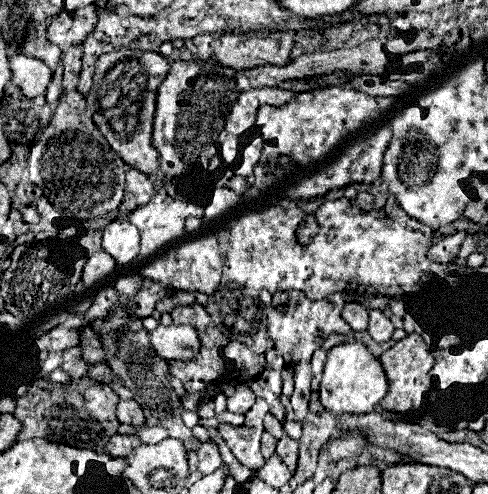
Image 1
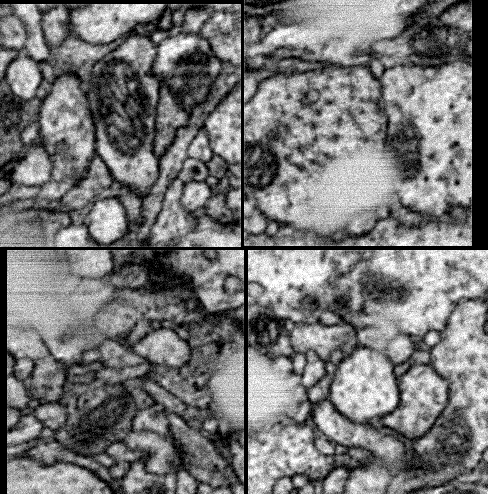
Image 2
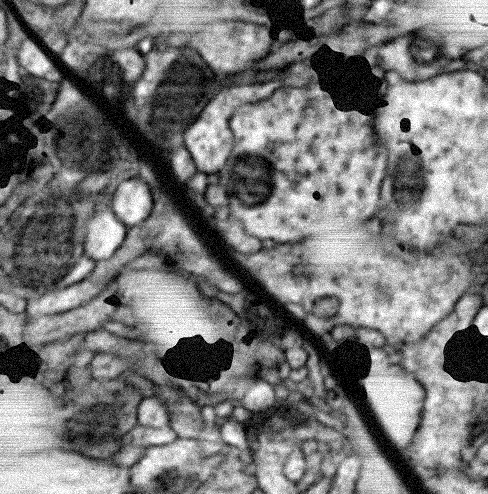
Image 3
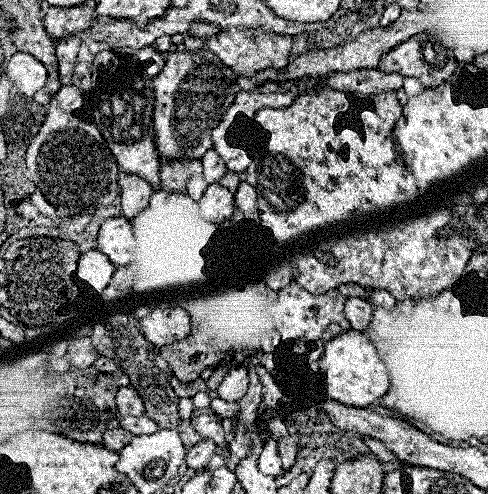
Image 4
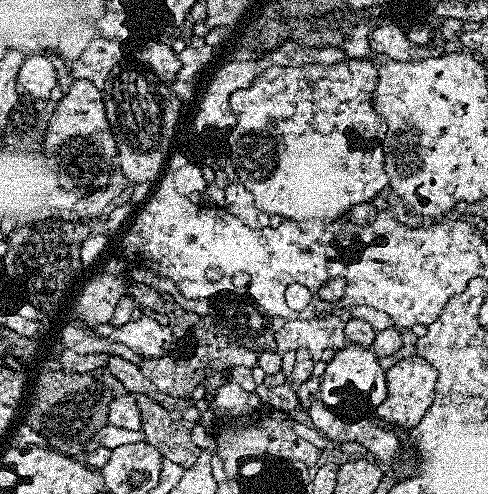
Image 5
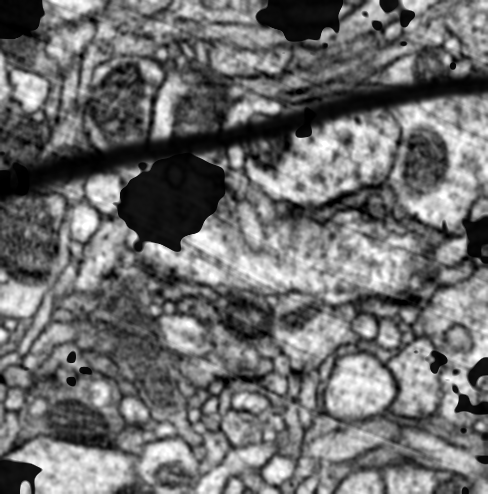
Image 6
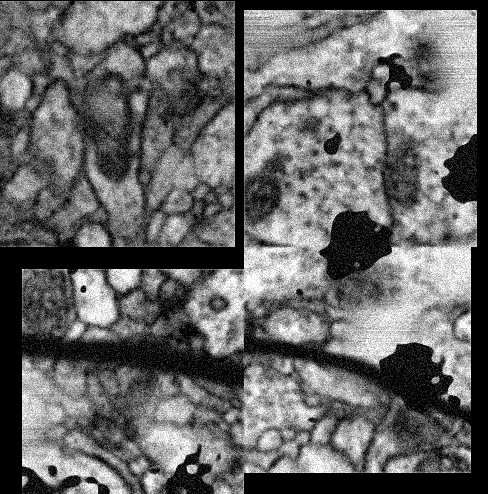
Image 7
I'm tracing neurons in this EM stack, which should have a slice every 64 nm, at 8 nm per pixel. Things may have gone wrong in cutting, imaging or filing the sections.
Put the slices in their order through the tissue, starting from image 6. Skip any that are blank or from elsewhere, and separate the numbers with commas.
6, 1, 4, 3, 5, 2, 7

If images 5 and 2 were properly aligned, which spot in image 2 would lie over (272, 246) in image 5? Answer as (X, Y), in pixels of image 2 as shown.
(288, 255)

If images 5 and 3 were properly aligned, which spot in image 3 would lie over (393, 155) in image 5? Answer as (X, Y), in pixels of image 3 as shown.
(392, 179)

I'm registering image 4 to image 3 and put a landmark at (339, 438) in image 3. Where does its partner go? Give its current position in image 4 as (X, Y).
(313, 435)

